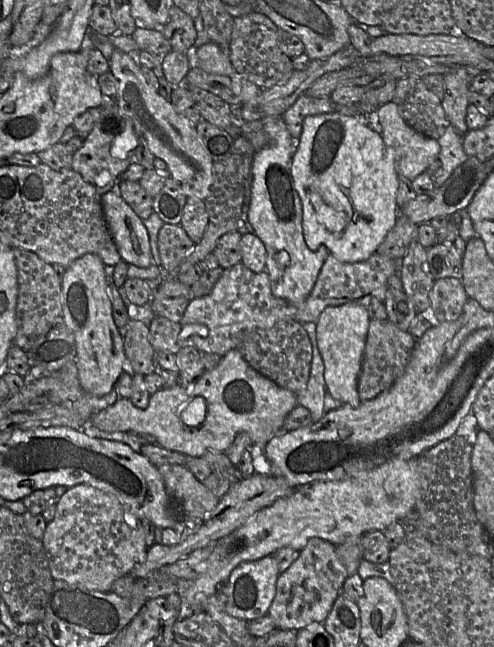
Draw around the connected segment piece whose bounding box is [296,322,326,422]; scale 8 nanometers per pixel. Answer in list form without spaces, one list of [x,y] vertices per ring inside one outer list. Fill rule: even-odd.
[[[306,322],[301,324],[311,341],[312,362],[307,386],[304,390],[296,393],[296,397],[298,403],[310,411],[313,422],[316,422],[326,413],[324,410],[326,394],[324,363],[317,345],[316,323]]]

